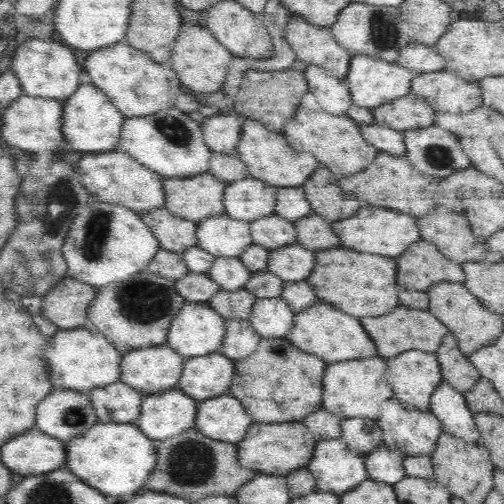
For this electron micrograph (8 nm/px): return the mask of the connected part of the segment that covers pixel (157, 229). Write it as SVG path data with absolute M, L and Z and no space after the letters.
M165 206L139 212L139 217L154 233L154 236L159 240L162 249L182 254L187 248L197 245L197 238L195 235L197 223L172 214Z

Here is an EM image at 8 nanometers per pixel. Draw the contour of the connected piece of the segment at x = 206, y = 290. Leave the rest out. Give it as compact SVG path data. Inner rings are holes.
M189 272L175 280L176 292L190 302L204 302L211 299L221 286L206 273Z

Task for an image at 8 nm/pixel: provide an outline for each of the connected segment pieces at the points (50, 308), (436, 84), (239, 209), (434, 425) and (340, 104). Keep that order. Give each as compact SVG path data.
M67 276L42 296L43 315L60 329L88 326L88 311L99 288Z
M447 68L416 74L411 82L411 93L428 100L436 110L450 110L454 114L482 106L482 92L476 81L466 82Z
M250 176L228 183L223 194L224 214L253 221L275 214L277 187Z
M392 397L381 405L380 416L376 419L383 433L385 447L402 452L406 457L424 455L430 456L436 448L438 438L443 432L443 424L429 410L422 411L408 408L398 399Z
M308 65L303 73L310 92L314 94L322 110L340 116L344 115L353 105L345 78L337 79L330 75L324 67L316 65Z

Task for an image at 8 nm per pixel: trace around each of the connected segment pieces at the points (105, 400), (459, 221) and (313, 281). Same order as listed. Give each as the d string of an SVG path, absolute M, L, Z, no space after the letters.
M118 381L87 391L97 417L102 422L132 422L138 418L146 394Z
M428 214L418 218L418 228L424 240L430 240L438 250L454 262L484 261L490 251L470 232L468 220L458 214Z
M332 248L316 254L316 268L305 280L320 300L326 300L350 316L382 316L398 306L396 262L388 256L358 254L346 248Z

